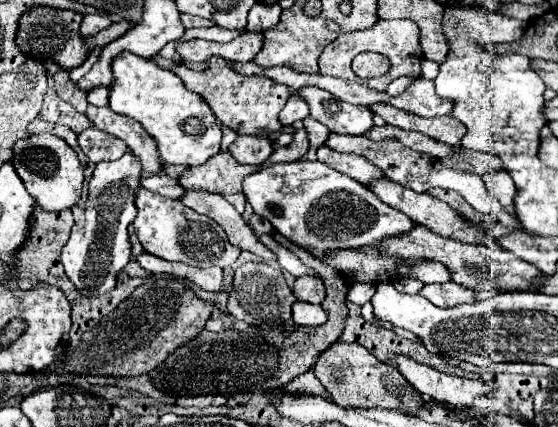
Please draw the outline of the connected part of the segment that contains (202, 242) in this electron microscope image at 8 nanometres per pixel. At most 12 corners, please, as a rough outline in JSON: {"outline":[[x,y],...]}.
{"outline":[[143,188],[133,228],[147,252],[225,268],[241,250],[215,220]]}

